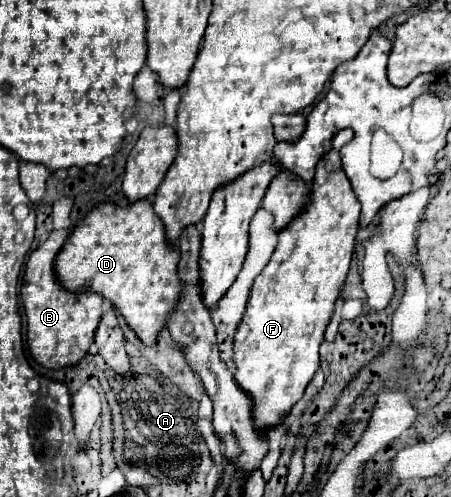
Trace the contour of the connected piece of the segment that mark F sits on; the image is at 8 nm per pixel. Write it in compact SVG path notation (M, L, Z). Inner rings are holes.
M340 130L332 138L332 150L316 168L310 204L286 230L278 232L278 246L252 284L244 318L234 336L234 378L240 390L250 396L254 424L264 434L284 422L320 368L318 348L348 274L360 202L340 166L340 148L352 136L352 130Z

